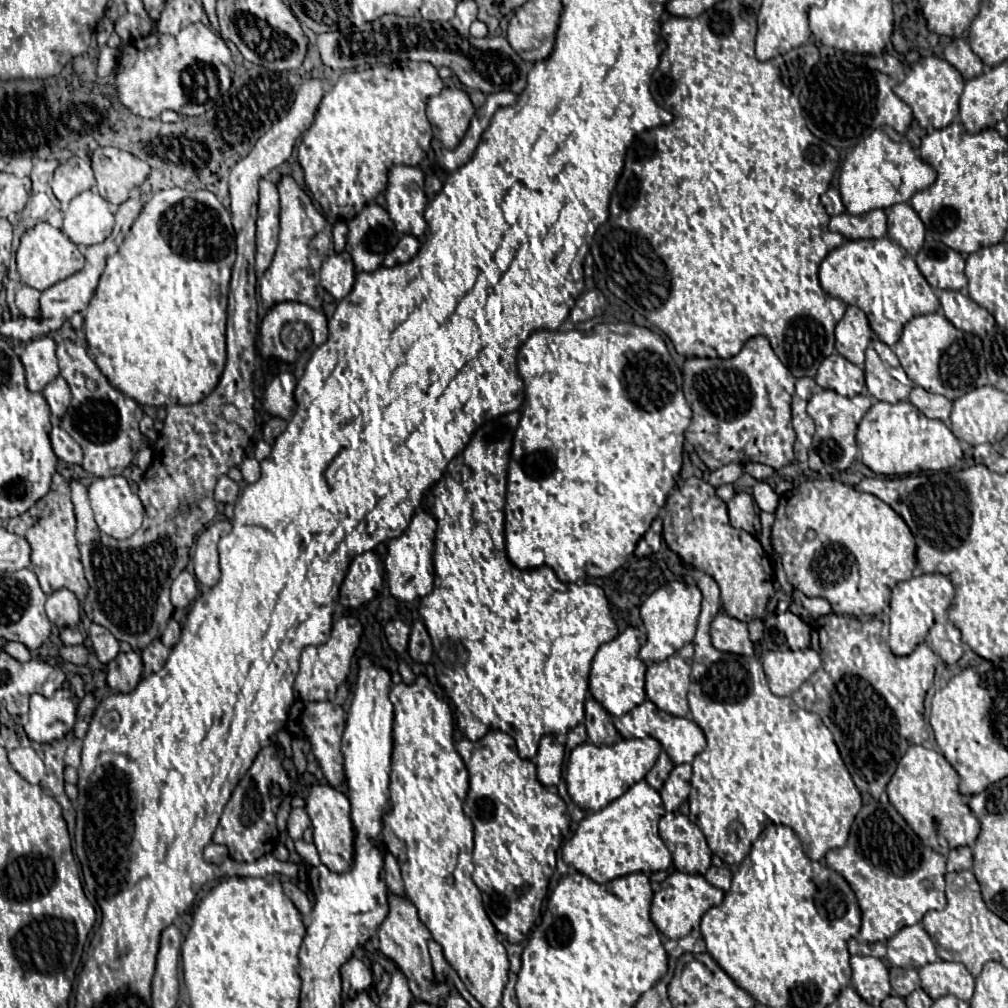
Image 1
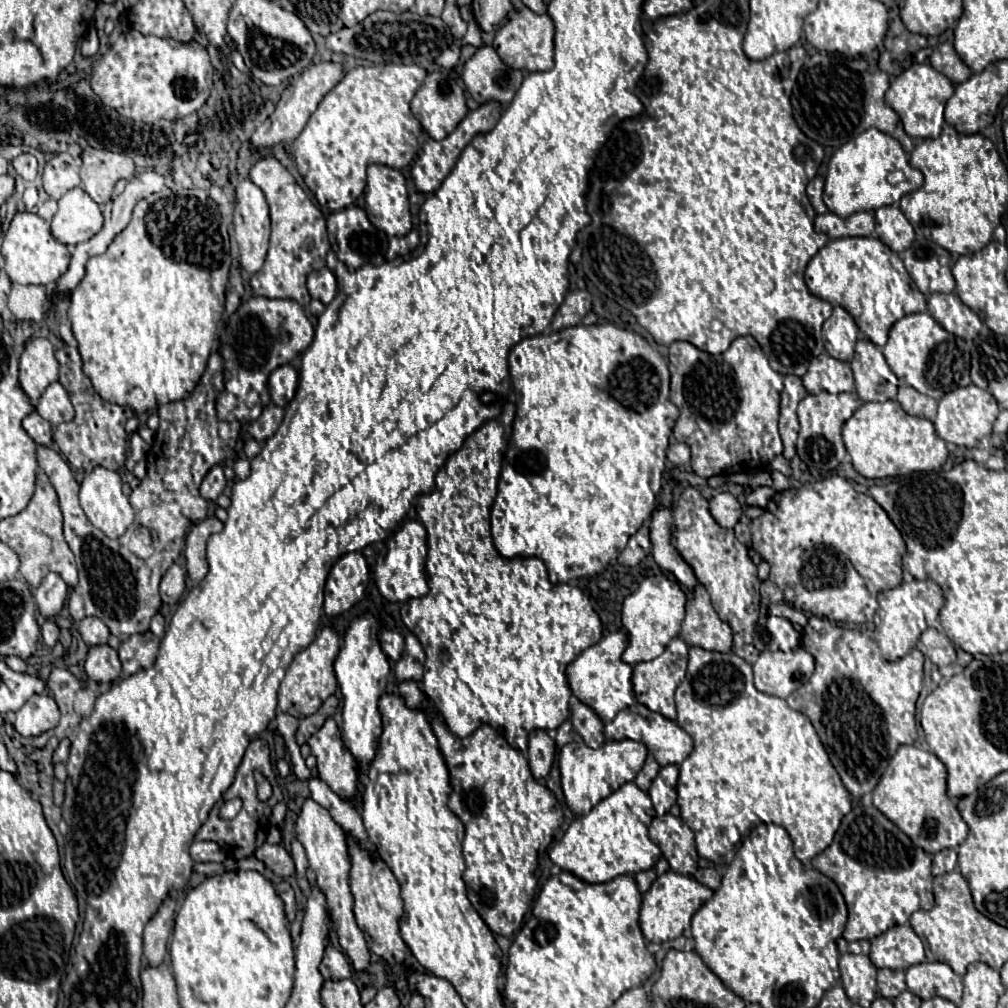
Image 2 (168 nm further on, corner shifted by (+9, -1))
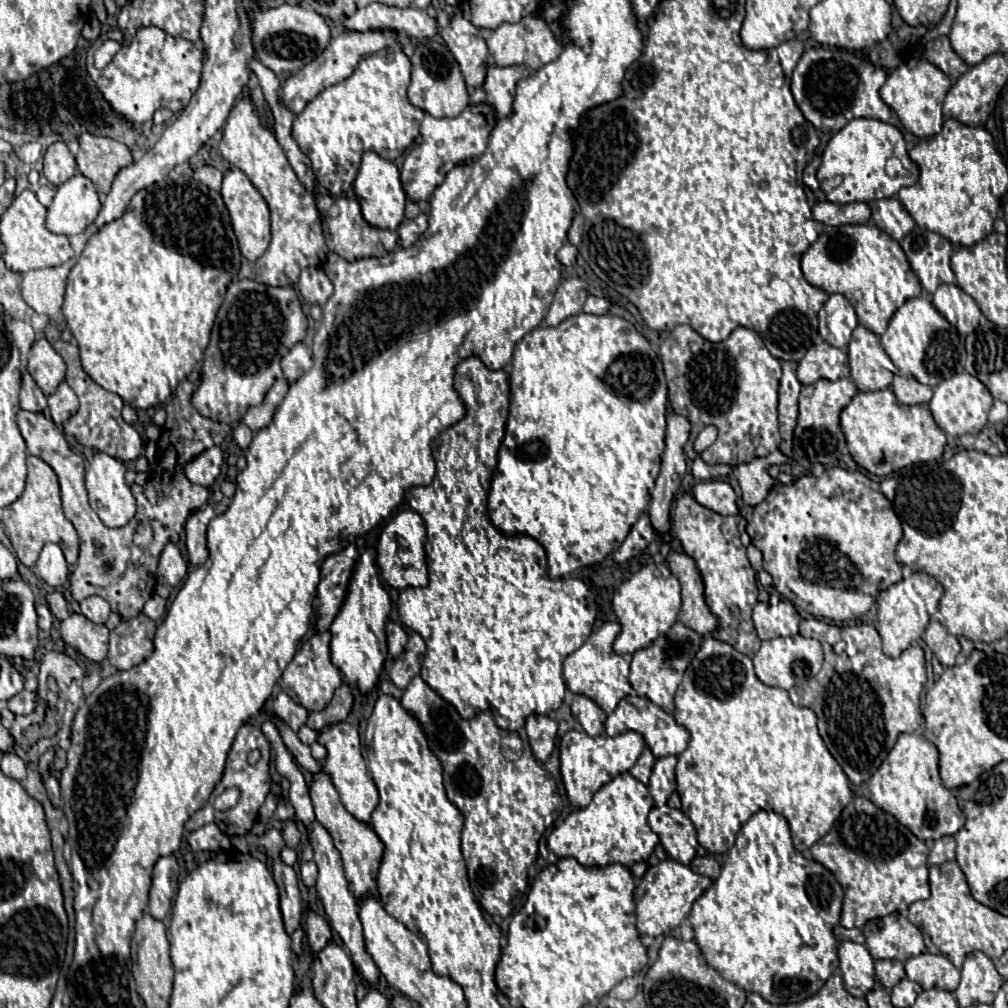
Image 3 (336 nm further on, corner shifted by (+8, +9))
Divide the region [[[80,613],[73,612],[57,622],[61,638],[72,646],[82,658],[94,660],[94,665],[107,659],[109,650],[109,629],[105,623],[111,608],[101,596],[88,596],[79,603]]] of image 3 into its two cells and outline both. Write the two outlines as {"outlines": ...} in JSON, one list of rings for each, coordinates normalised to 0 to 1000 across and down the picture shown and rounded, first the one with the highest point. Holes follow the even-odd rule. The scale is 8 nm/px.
{"outlines":[[[[87,591],[78,598],[79,608],[94,619],[104,619],[110,603],[100,591]]],[[[72,607],[57,621],[63,637],[80,648],[83,655],[93,655],[91,659],[96,660],[106,654],[108,624],[104,619],[94,619],[81,608]]]]}

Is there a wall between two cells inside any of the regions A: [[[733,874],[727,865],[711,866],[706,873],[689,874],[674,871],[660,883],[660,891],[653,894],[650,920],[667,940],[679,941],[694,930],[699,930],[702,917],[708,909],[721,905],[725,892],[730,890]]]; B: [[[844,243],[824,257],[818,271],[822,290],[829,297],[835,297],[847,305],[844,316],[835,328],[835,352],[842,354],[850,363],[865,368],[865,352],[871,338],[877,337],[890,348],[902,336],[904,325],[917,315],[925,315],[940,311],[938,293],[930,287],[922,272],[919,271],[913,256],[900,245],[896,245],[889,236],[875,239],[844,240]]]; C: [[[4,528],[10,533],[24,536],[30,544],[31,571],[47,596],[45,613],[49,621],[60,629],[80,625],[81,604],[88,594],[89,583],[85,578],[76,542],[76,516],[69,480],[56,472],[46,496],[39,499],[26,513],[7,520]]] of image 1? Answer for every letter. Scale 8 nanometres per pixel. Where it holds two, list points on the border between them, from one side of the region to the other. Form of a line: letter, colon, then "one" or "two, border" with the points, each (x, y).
A: two, border (703, 877), (714, 885), (725, 891)
B: two, border (847, 306), (854, 304), (865, 314), (867, 323), (874, 336)
C: two, border (47, 596), (53, 590), (64, 587), (73, 592), (82, 602)

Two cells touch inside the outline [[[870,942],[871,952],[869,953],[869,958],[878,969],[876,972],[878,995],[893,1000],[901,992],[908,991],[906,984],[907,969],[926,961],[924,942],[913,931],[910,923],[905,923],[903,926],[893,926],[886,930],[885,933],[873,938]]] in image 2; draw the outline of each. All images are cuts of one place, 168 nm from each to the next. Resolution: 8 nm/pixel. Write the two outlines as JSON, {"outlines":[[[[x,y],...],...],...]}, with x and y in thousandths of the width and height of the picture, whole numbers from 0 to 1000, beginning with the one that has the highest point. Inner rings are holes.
{"outlines":[[[[898,916],[896,919],[886,919],[863,935],[864,944],[862,945],[862,950],[870,961],[882,960],[884,962],[900,963],[902,959],[919,953],[917,935],[906,924],[903,916]]],[[[871,961],[869,964],[869,974],[871,987],[882,992],[888,991],[894,984],[901,983],[899,963],[896,962]]]]}

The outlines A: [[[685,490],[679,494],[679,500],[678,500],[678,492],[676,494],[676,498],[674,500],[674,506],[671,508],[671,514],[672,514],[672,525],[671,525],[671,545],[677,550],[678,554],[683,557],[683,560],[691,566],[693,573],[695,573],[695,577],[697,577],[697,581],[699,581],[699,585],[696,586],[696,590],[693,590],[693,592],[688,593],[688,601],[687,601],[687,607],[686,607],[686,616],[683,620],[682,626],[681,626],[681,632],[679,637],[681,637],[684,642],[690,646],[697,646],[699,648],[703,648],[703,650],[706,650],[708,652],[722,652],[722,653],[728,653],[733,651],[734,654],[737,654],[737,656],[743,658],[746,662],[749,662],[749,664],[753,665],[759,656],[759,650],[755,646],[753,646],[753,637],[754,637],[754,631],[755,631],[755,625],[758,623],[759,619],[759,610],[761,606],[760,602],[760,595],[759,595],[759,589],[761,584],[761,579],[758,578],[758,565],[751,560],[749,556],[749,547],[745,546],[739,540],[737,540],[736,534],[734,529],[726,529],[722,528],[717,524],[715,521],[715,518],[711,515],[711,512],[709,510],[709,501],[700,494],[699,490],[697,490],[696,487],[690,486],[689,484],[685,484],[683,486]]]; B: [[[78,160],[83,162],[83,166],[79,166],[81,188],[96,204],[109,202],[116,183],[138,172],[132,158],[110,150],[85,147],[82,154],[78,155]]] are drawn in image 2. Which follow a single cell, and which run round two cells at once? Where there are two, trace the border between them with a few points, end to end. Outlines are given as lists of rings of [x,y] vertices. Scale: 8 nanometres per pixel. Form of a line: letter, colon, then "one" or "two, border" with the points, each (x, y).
A: two, border (699, 585), (708, 594), (716, 613), (732, 629), (732, 650)
B: one

